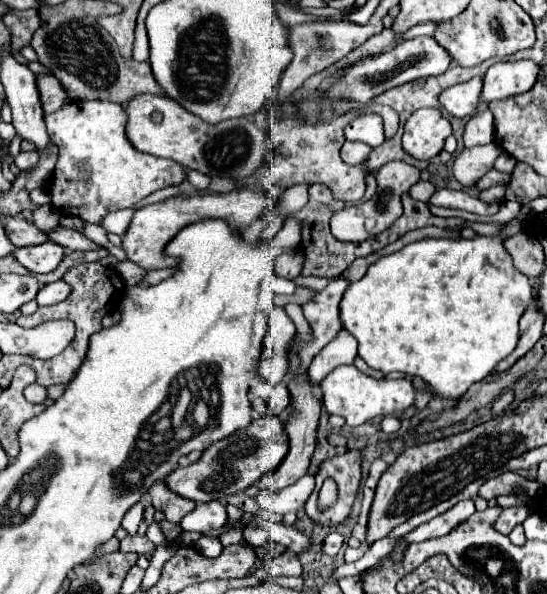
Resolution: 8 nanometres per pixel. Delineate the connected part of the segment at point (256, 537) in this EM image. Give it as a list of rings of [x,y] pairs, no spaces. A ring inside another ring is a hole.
[[[245,527],[243,529],[243,537],[247,543],[251,543],[253,547],[265,547],[269,543],[269,533],[263,529],[253,529],[253,527]]]

